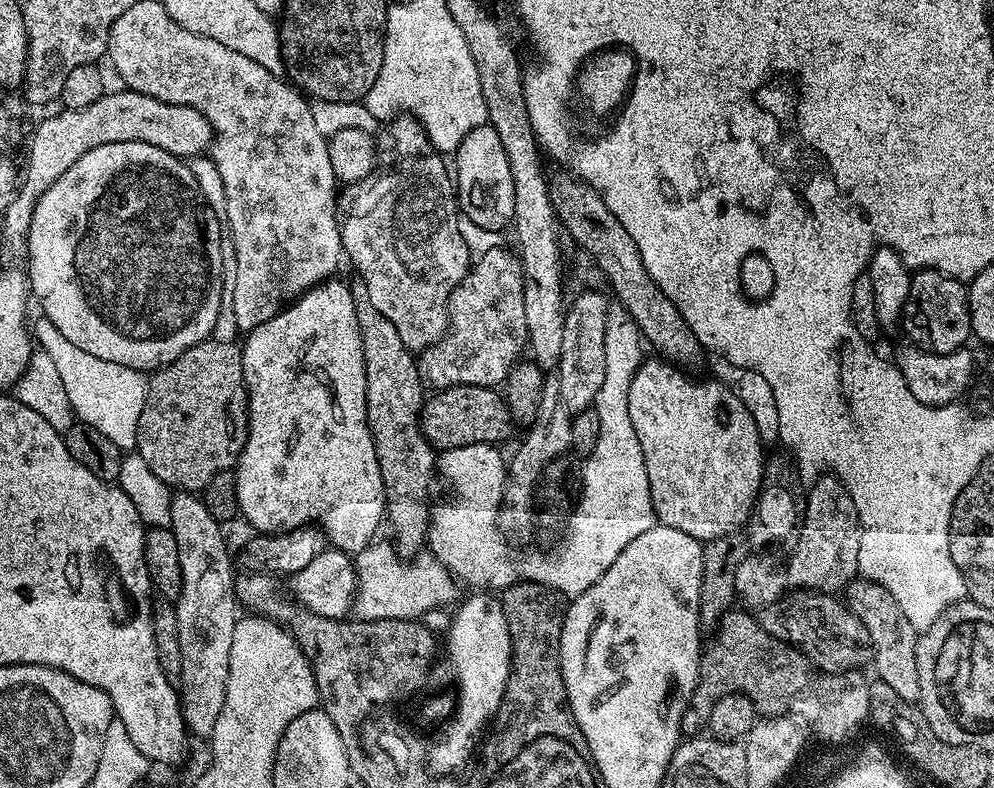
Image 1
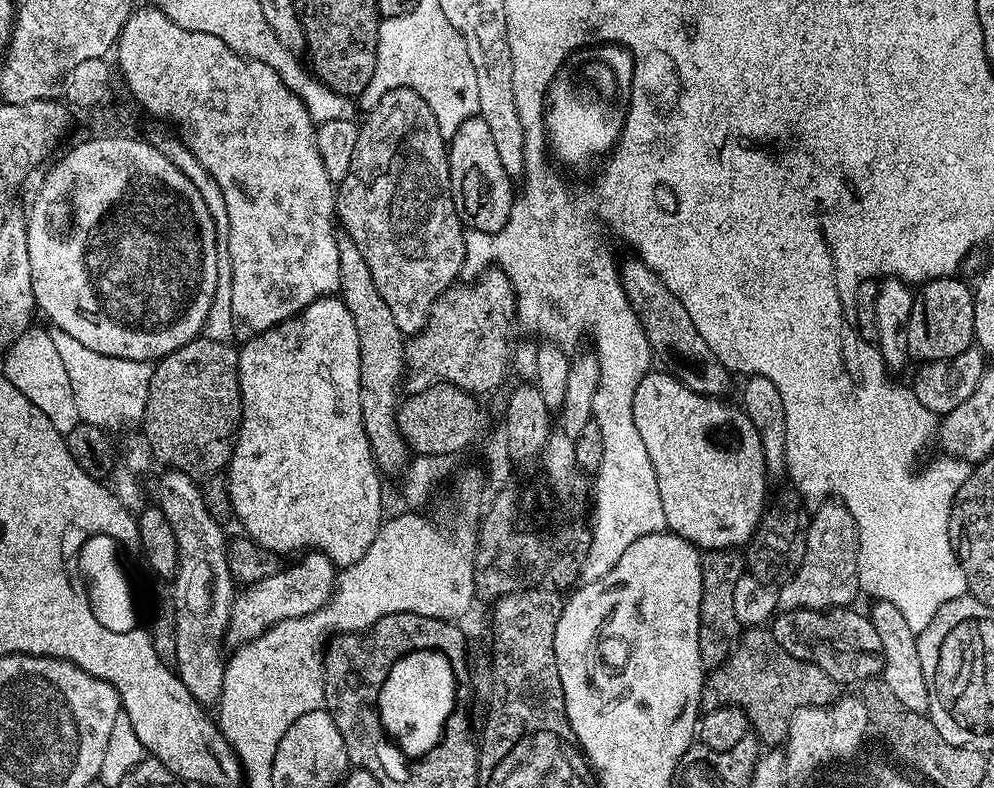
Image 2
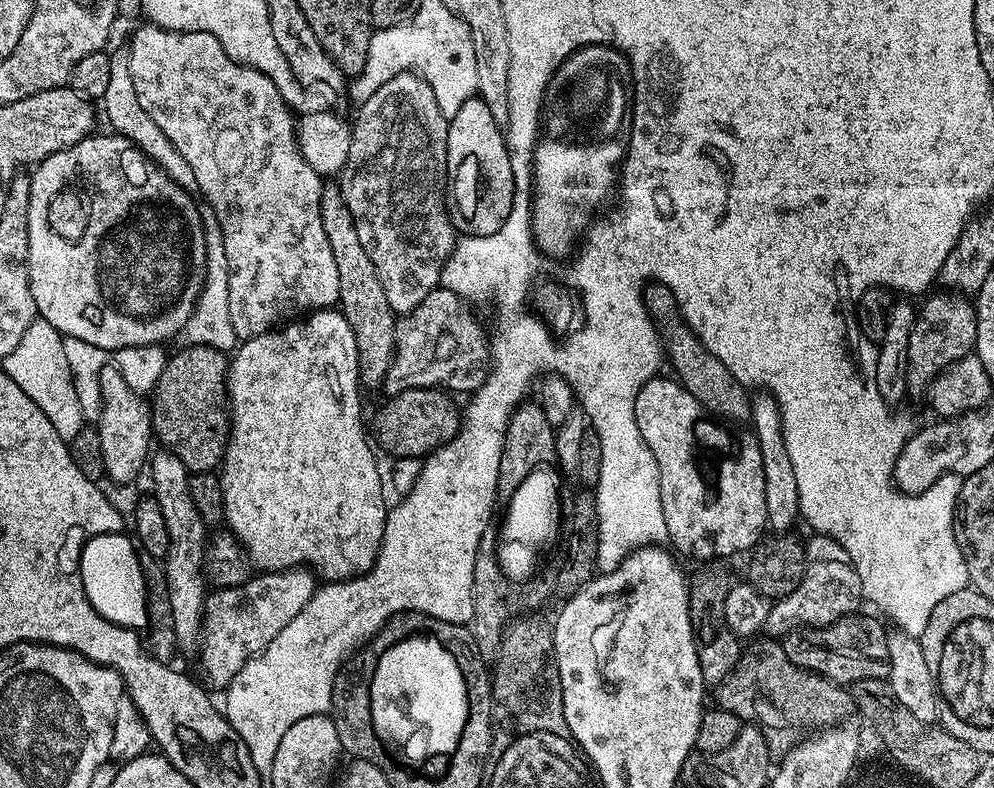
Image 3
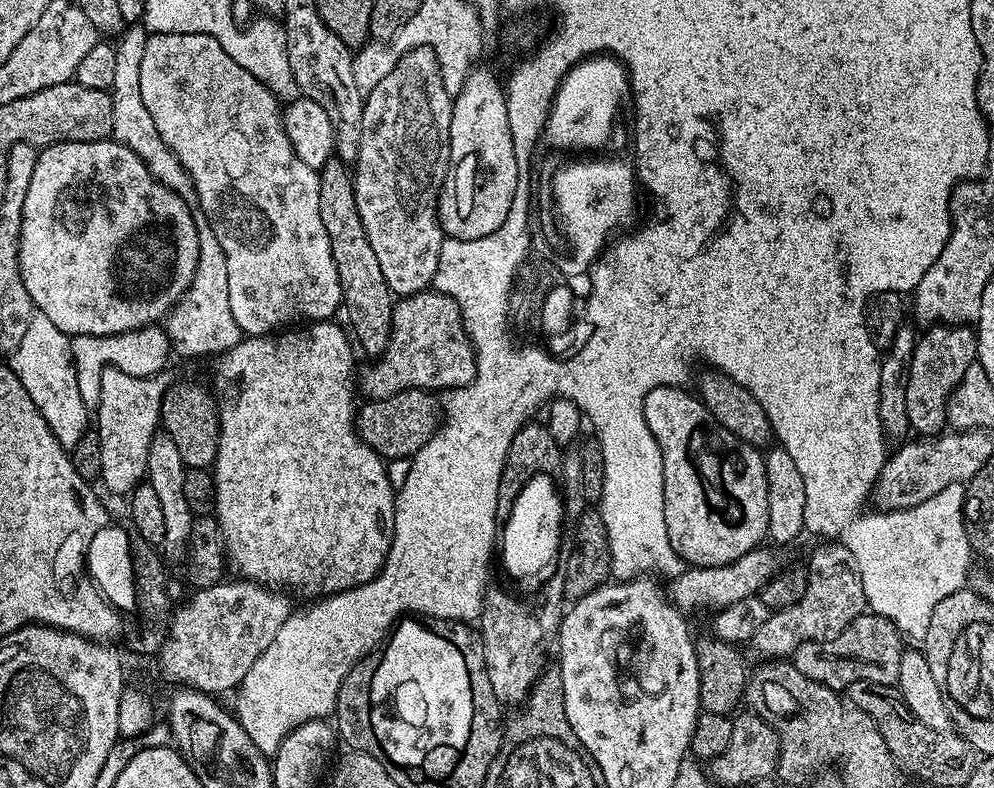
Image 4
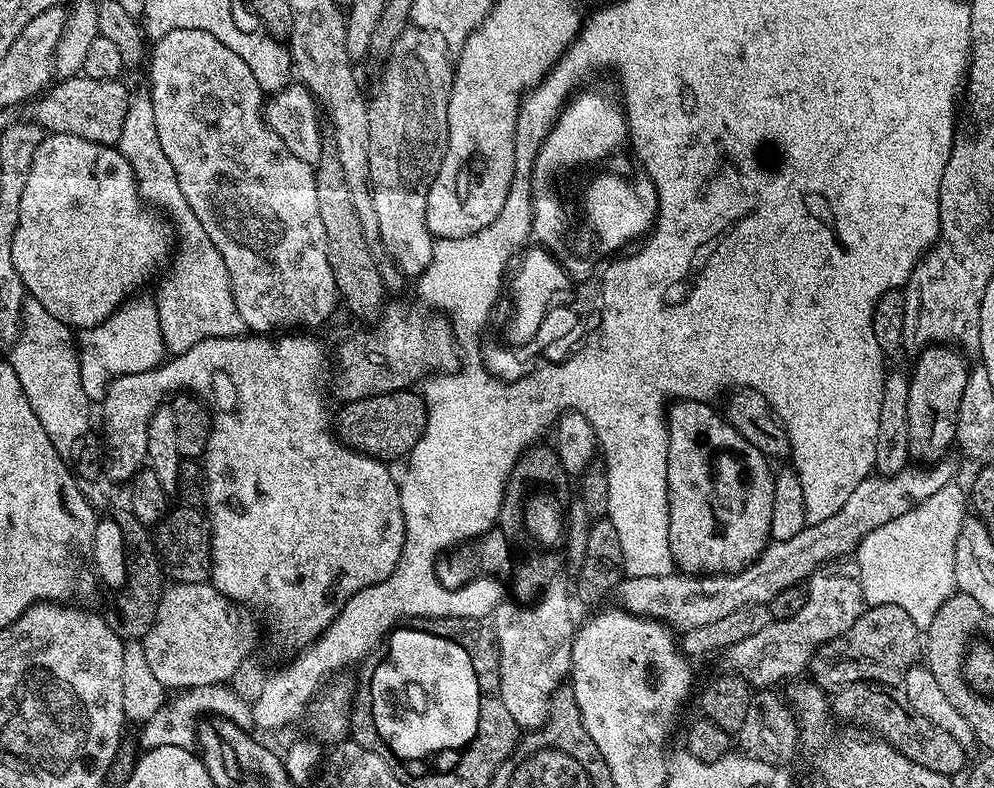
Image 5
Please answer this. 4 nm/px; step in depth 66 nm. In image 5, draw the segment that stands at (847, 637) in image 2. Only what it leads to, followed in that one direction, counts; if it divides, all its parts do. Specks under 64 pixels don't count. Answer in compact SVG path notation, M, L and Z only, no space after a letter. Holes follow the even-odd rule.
M874 604L865 607L864 613L838 638L826 642L820 651L812 655L808 672L813 683L823 685L825 689L835 690L843 688L845 684L853 684L859 680L866 680L874 684L886 684L896 686L904 679L904 672L907 668L913 667L917 663L916 655L922 652L922 632L917 628L916 623L902 610L900 606L890 606L889 604Z

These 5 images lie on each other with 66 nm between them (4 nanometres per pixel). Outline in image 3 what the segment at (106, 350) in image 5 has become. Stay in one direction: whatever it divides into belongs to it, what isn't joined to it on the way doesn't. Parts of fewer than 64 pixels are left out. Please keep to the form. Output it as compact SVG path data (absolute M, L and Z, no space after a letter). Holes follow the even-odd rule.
M64 336L66 348L66 362L70 362L70 374L74 378L74 390L78 390L78 403L82 406L85 421L95 422L100 418L102 390L100 389L100 375L102 370L111 363L122 374L122 378L137 394L151 393L156 387L158 378L162 378L162 370L168 365L169 353L159 344L138 346L137 348L119 348L117 352L108 353L98 346L90 346L90 342L82 342L73 336Z

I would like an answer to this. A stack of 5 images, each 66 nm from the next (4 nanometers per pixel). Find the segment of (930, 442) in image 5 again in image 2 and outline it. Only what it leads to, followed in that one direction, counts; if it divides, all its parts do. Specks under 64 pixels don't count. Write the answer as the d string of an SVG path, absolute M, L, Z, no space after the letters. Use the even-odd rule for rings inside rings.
M955 275L928 280L915 289L910 310L910 326L906 330L908 354L913 361L945 360L962 354L962 350L973 347L974 330L973 289Z

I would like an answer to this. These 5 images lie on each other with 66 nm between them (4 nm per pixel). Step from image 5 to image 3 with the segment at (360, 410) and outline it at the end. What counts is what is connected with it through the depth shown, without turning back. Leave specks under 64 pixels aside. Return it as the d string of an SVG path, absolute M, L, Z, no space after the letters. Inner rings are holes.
M415 388L414 390L400 392L396 396L388 396L387 399L385 399L385 404L377 410L376 417L373 418L372 424L370 420L370 432L374 440L374 435L376 435L377 441L375 440L375 443L377 445L380 443L381 446L389 452L392 458L402 456L423 458L436 448L441 448L446 442L453 440L460 429L462 412L458 404L456 408L455 402L451 399L455 400L443 388Z

